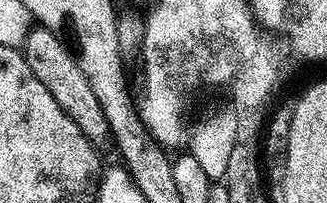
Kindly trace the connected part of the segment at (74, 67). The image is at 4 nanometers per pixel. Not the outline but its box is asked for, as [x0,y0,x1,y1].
[21,27,111,143]

